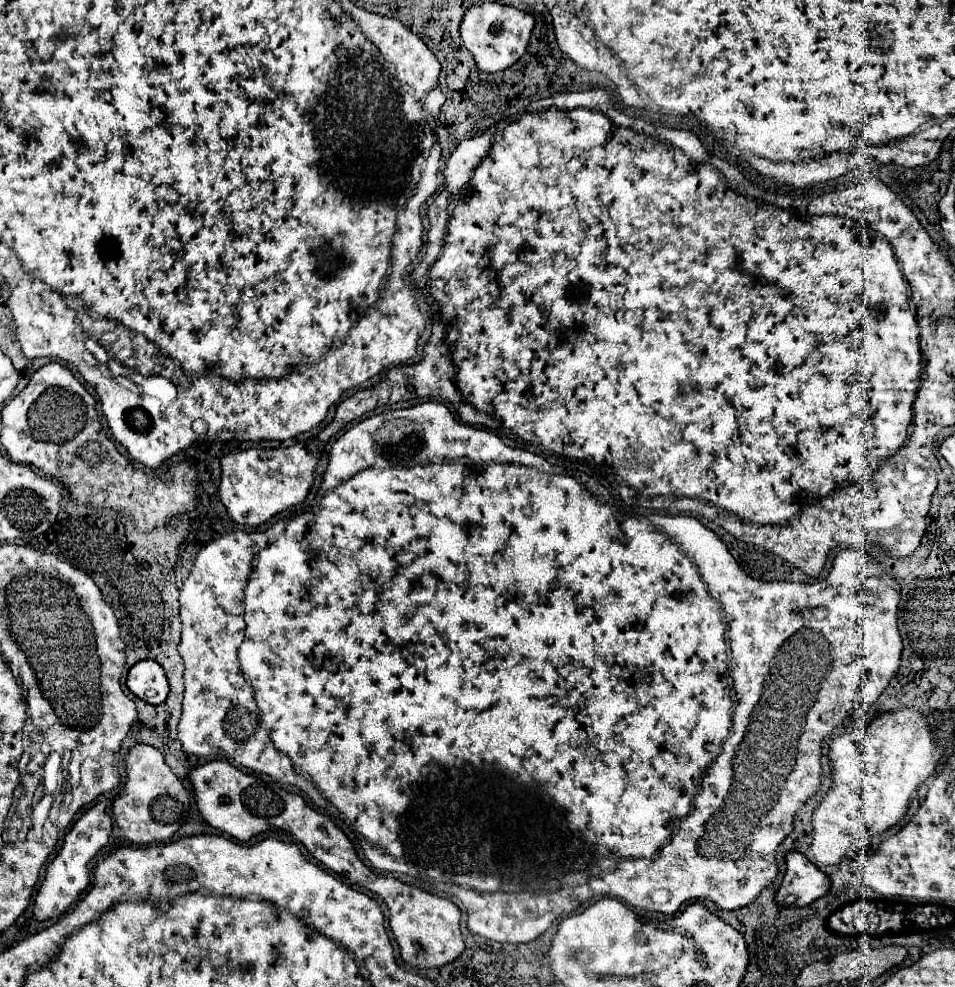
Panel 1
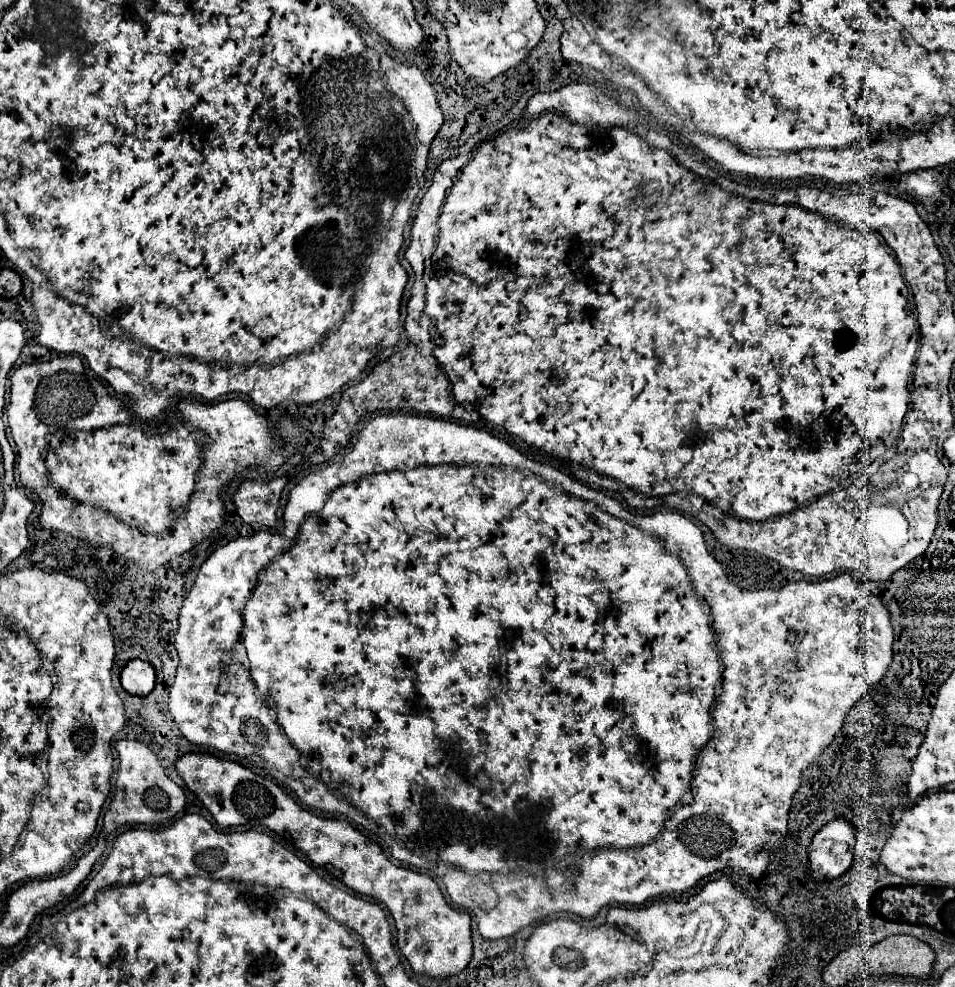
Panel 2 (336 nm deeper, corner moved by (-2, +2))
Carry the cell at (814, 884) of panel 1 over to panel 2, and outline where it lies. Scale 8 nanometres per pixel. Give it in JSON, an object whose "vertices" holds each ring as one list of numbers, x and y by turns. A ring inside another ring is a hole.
{"vertices":[[843,820,827,822,813,838,809,846,809,868,817,882,833,880,841,876,853,862,857,844,857,828]]}

